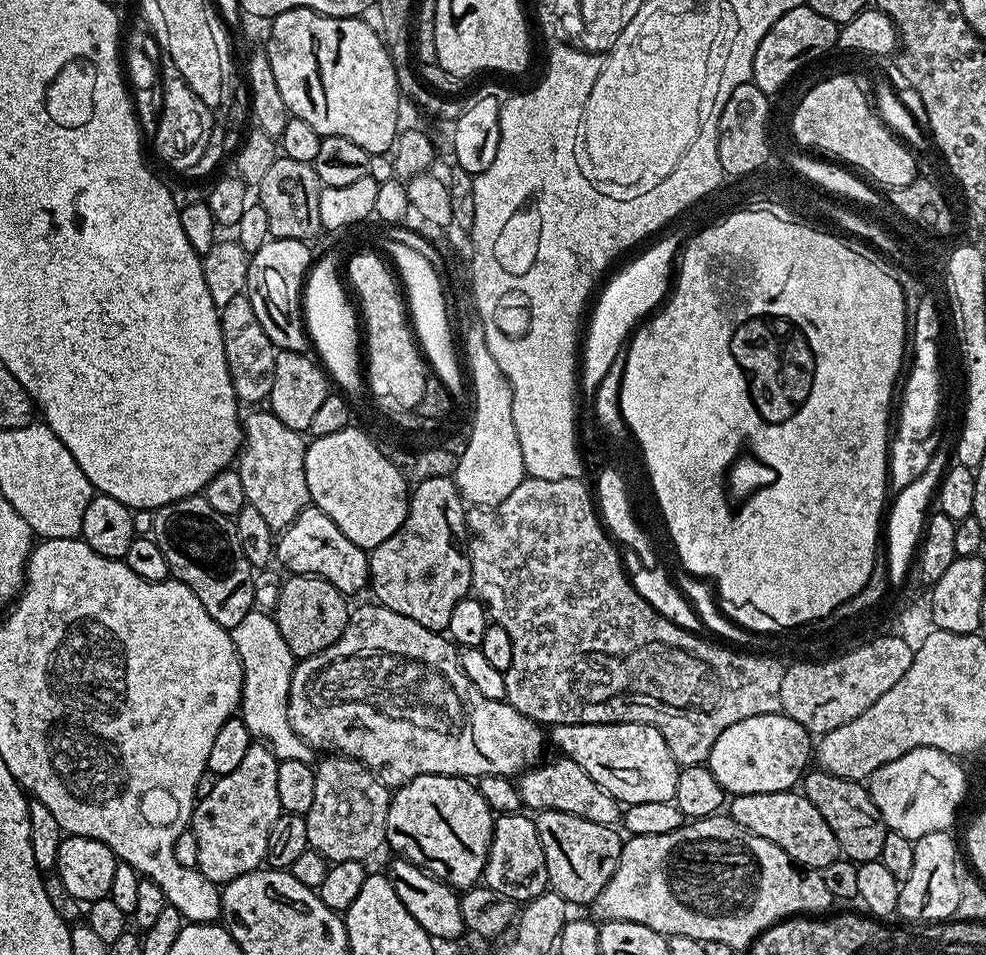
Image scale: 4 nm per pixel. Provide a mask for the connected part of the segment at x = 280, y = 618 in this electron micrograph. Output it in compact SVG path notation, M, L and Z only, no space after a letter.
M295 574L289 575L287 578L288 580L280 588L274 619L280 634L284 637L286 645L290 648L290 652L295 656L295 659L301 660L306 657L316 656L322 650L333 645L345 632L350 615L350 604L346 602L347 597L338 591L336 587L331 586L330 582L326 582L325 579L317 576Z

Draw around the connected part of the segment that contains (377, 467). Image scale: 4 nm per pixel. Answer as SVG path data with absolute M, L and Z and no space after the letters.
M349 426L334 434L315 437L305 450L305 472L311 503L322 510L322 514L326 514L326 518L330 518L330 522L334 522L334 526L338 526L338 530L342 530L342 534L346 534L346 538L350 538L350 542L359 548L377 548L402 526L408 513L409 481L382 452L379 443L373 438L371 440L362 429Z

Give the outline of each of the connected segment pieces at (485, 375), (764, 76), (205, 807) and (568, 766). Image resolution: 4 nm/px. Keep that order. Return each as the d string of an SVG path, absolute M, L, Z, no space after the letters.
M472 318L464 328L462 356L466 361L470 392L472 388L476 408L474 406L472 433L469 434L465 452L460 456L454 479L460 495L469 505L493 508L498 502L510 498L510 493L526 479L522 446L518 446L518 430L514 430L512 391L506 374L498 370L498 362L494 362L494 354L490 354L486 346L484 327L478 318Z
M800 3L794 10L786 10L770 30L766 30L766 38L758 42L758 50L754 54L754 70L751 83L758 86L768 97L775 97L775 92L799 70L803 64L824 56L838 44L838 26L830 22L830 18L822 18L815 10L810 10L807 3Z
M254 742L246 750L242 763L230 775L219 777L210 794L197 799L190 831L198 838L196 868L210 882L226 885L265 863L270 829L282 814L278 802L279 765L280 761L266 743Z
M556 758L554 762L545 761L539 765L533 765L519 777L518 787L521 803L527 809L530 807L532 808L530 810L536 812L546 809L558 810L560 813L586 818L590 822L598 822L607 828L621 823L620 801L615 800L602 786L598 786L598 782L594 782L594 778L590 778L590 774L586 774L586 770L582 770L582 766L578 766L578 762L573 760Z

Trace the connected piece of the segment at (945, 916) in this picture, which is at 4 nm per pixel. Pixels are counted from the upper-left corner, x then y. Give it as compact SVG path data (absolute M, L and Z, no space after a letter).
M951 831L922 834L922 838L914 841L914 866L910 869L910 878L901 883L898 894L896 910L899 919L904 919L901 921L947 922L956 916L960 905L960 887L956 873L958 840L952 835Z

